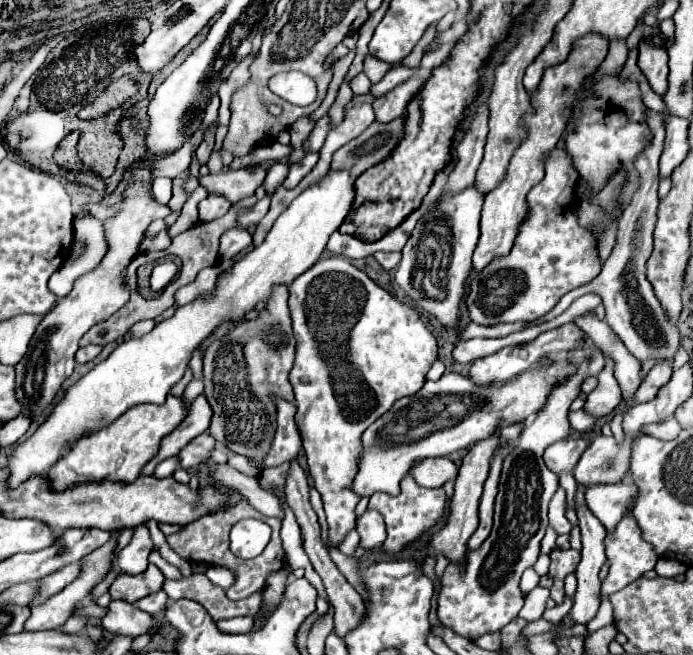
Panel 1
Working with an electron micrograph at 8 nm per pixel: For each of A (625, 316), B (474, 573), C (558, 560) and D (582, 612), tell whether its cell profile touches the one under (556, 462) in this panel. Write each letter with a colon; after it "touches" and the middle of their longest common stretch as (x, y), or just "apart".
A: apart
B: touches (545, 462)
C: apart
D: touches (574, 496)

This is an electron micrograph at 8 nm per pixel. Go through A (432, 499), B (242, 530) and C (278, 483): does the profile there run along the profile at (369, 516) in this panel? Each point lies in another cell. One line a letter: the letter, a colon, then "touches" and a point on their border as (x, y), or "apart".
A: touches (384, 522)
B: apart
C: apart

